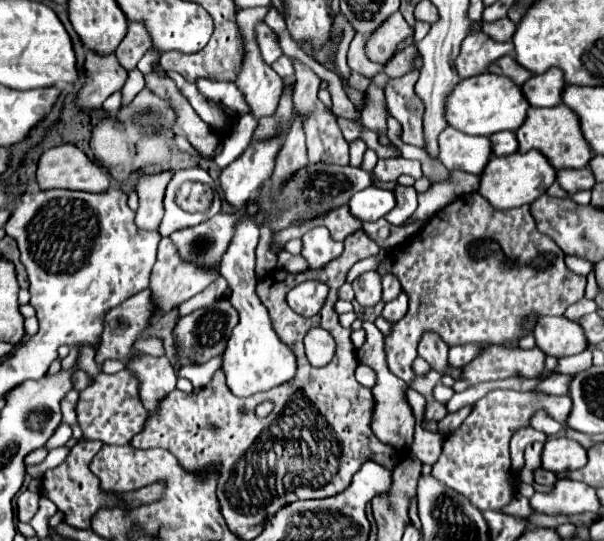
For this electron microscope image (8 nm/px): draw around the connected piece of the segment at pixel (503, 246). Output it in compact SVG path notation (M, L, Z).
M478 192L458 196L454 202L424 220L422 232L388 254L378 264L376 272L380 276L394 274L400 280L402 290L408 294L410 308L406 316L392 326L390 334L384 336L388 368L404 382L410 382L414 376L410 364L418 356L418 342L426 332L440 332L448 346L468 342L500 344L504 340L514 340L520 334L518 320L522 316L530 312L536 312L538 316L562 316L564 308L584 296L586 286L584 276L578 276L566 268L564 252L556 246L556 242L538 232L530 212L530 204L510 210L496 210Z

